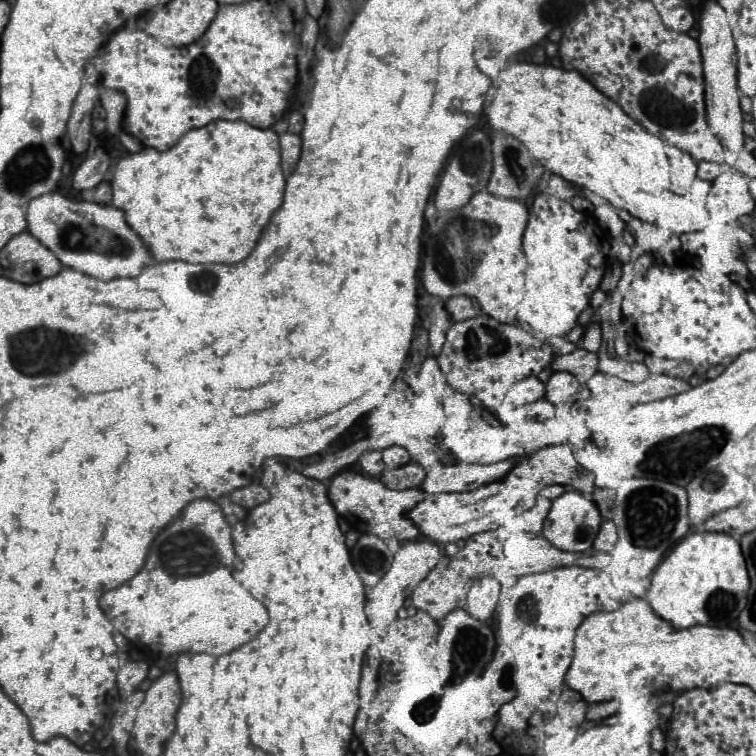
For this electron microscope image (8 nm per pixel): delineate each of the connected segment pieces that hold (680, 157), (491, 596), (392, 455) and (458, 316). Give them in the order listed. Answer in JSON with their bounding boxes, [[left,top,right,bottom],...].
[[666,145,698,187],[466,577,500,619],[382,447,410,469],[444,297,476,321]]

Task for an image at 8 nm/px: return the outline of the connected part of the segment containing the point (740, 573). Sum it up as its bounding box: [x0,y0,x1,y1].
[646,531,748,631]

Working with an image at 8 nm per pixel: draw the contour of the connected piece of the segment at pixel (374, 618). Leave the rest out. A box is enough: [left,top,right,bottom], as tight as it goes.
[366,539,440,623]

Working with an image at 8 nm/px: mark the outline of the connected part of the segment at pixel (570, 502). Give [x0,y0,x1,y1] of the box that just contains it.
[542,489,602,553]

